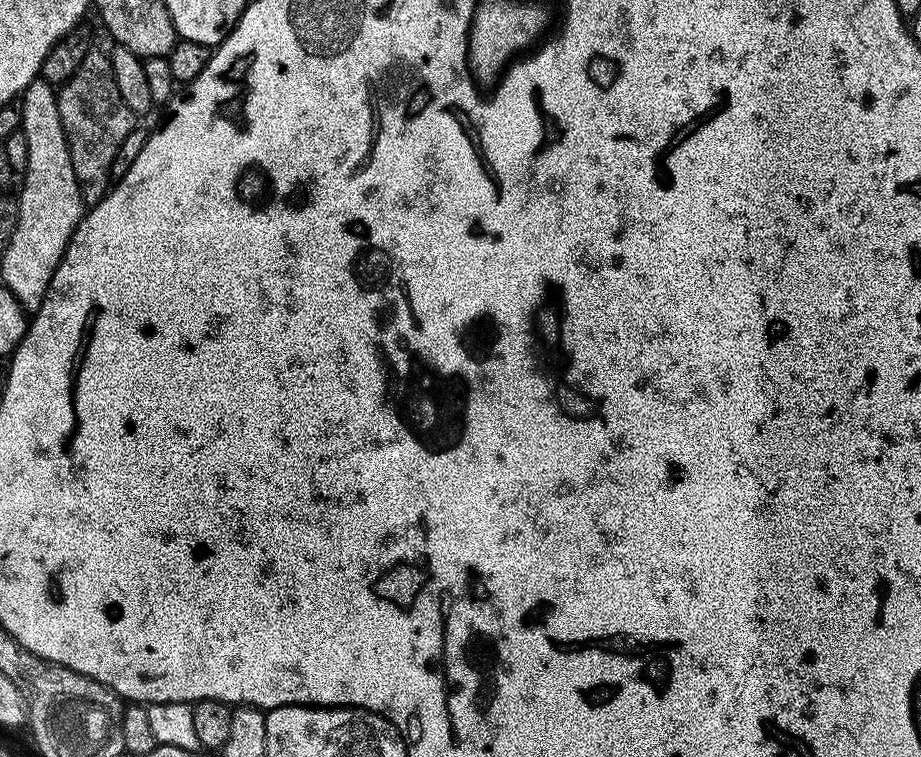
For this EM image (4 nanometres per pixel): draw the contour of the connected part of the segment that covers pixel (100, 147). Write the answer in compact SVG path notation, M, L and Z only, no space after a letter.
M89 50L82 58L82 66L65 84L59 85L56 101L58 114L68 139L74 174L78 178L80 198L85 205L99 204L110 191L111 166L122 142L137 127L137 117L126 106L115 78L113 57L104 52Z

